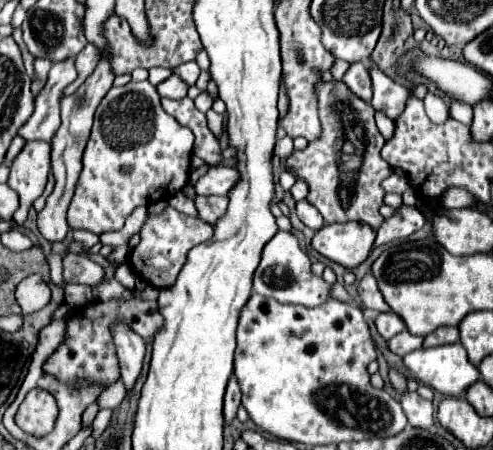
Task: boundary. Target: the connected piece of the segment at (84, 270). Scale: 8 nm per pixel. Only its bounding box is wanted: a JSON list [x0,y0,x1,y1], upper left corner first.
[63,256,105,286]

